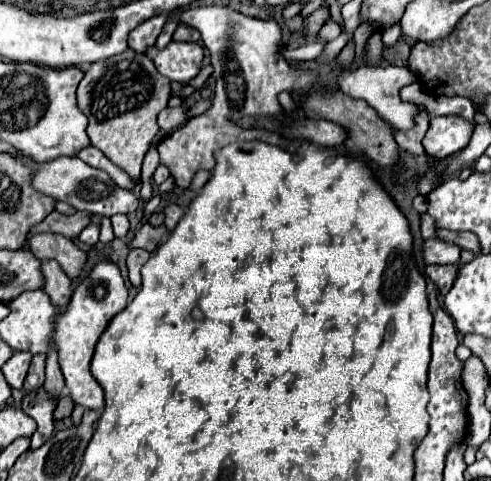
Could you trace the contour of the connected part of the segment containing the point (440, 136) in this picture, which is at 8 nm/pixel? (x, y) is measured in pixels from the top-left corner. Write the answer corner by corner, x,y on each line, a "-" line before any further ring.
445,115
445,117
431,117
429,131
423,139
423,147
427,155
435,159
445,159
457,151
461,151
473,133
473,125
461,117

